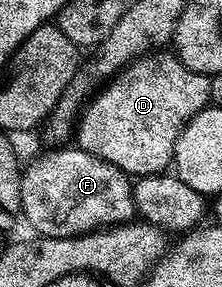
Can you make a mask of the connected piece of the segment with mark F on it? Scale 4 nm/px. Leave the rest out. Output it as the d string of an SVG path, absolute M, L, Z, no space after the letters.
M54 149L48 155L42 155L34 159L30 164L25 164L22 172L22 215L35 227L39 236L48 237L72 237L73 235L85 235L87 231L96 231L126 224L135 218L134 188L131 176L118 167L113 167L108 161L96 157L92 153L81 149L74 151L62 151L66 149Z

